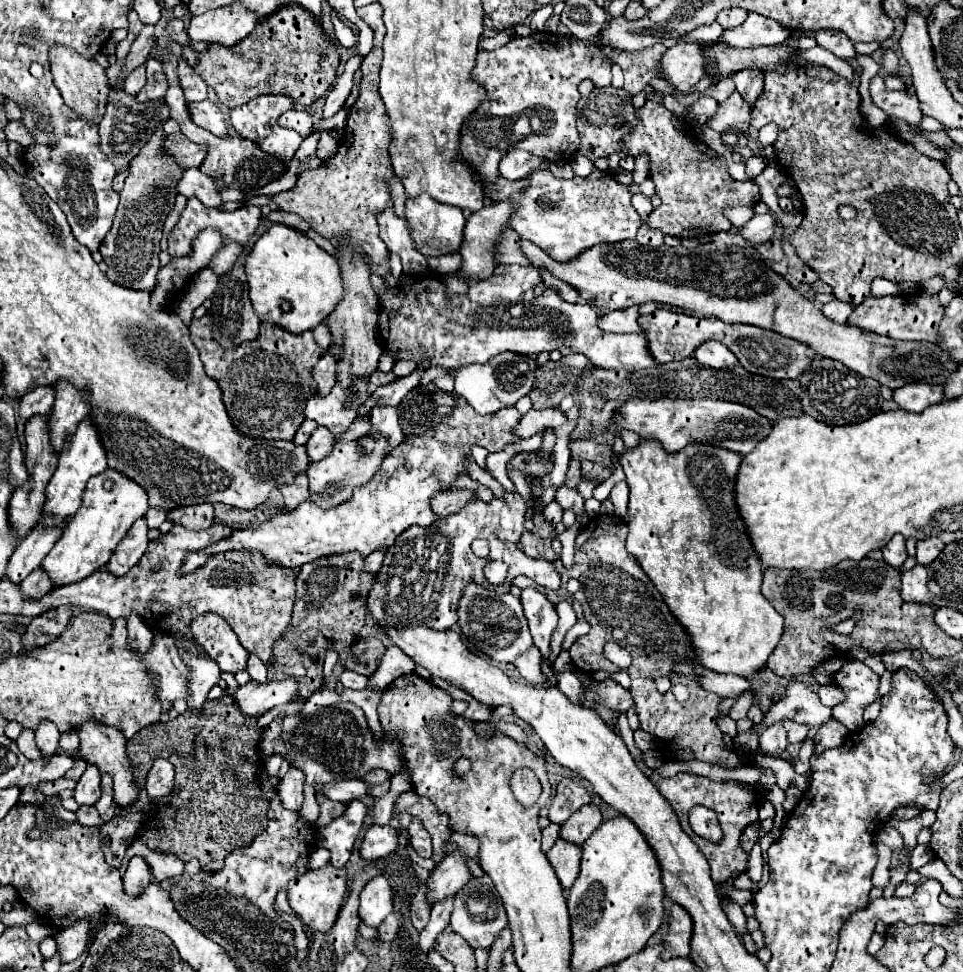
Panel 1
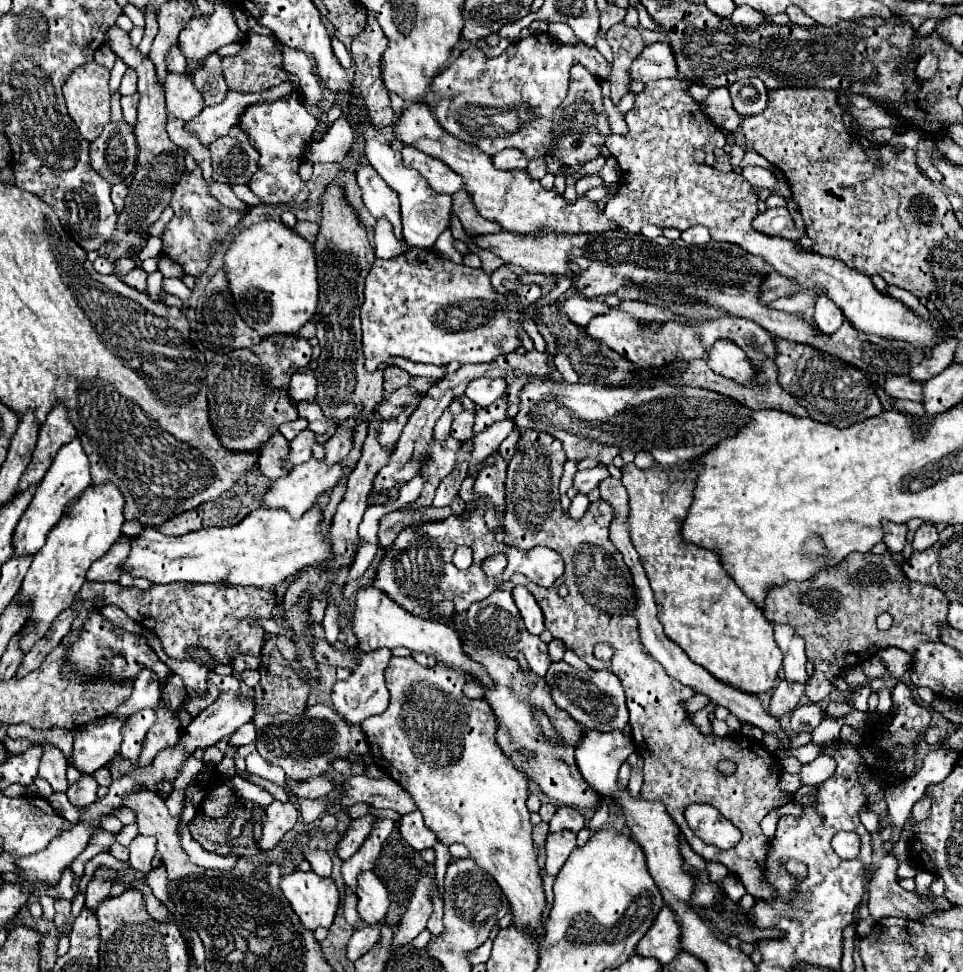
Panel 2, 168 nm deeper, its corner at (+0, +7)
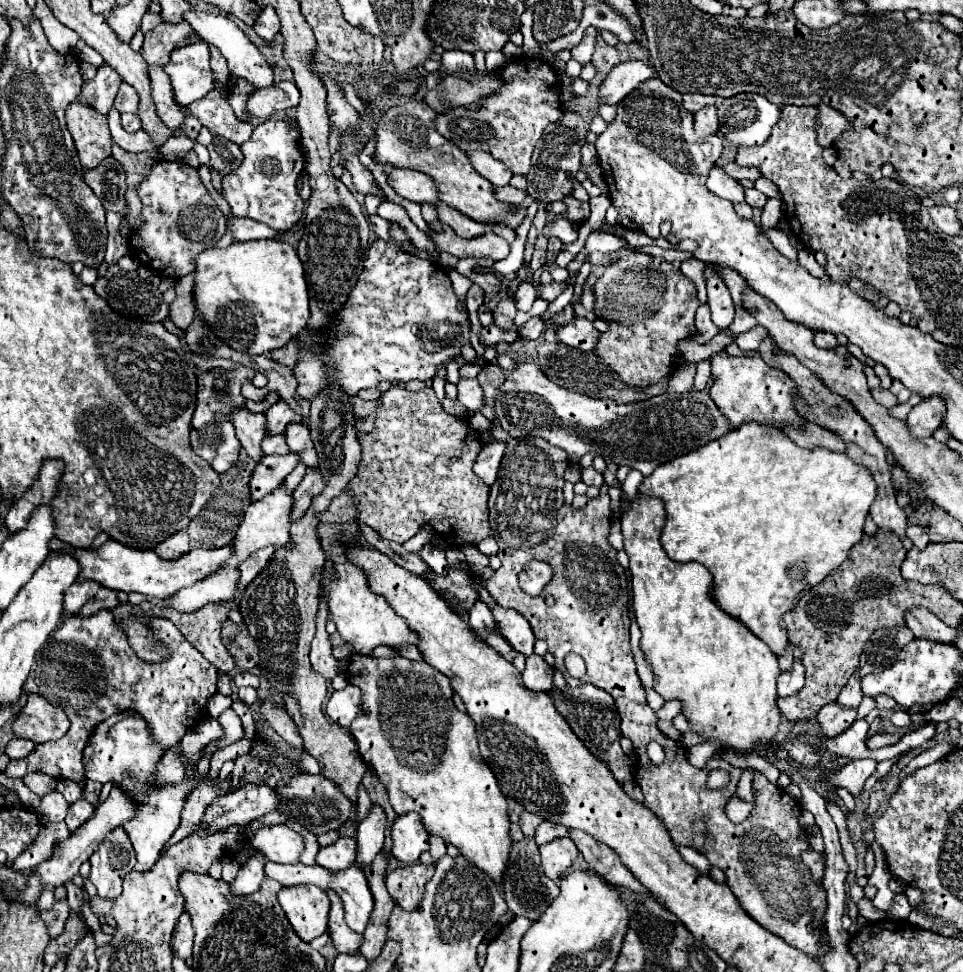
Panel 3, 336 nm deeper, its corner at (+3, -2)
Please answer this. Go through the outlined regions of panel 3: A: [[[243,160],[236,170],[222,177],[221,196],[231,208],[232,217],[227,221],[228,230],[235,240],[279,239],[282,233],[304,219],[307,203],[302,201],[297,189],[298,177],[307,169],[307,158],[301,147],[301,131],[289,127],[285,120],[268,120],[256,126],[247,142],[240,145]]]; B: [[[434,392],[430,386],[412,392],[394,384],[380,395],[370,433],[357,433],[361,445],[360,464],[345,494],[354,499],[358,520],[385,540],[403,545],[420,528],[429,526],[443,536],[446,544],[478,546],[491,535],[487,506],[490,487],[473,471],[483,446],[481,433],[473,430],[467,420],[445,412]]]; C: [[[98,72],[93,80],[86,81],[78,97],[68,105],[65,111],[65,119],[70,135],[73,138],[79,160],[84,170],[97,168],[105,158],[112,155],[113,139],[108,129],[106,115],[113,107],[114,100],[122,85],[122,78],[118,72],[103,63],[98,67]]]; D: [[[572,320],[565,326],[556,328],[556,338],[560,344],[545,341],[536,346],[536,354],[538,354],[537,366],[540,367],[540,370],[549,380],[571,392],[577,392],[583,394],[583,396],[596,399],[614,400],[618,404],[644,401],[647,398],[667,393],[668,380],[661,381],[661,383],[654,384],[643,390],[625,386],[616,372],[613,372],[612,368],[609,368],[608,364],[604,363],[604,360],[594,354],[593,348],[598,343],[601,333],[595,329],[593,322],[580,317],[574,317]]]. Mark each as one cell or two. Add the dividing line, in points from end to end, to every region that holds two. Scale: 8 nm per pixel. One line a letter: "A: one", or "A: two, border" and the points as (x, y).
A: two, border (233, 215), (239, 217), (247, 216), (261, 221), (281, 233)
B: one
C: two, border (75, 101), (87, 104), (105, 115)
D: two, border (560, 343), (577, 347), (583, 351), (592, 351)

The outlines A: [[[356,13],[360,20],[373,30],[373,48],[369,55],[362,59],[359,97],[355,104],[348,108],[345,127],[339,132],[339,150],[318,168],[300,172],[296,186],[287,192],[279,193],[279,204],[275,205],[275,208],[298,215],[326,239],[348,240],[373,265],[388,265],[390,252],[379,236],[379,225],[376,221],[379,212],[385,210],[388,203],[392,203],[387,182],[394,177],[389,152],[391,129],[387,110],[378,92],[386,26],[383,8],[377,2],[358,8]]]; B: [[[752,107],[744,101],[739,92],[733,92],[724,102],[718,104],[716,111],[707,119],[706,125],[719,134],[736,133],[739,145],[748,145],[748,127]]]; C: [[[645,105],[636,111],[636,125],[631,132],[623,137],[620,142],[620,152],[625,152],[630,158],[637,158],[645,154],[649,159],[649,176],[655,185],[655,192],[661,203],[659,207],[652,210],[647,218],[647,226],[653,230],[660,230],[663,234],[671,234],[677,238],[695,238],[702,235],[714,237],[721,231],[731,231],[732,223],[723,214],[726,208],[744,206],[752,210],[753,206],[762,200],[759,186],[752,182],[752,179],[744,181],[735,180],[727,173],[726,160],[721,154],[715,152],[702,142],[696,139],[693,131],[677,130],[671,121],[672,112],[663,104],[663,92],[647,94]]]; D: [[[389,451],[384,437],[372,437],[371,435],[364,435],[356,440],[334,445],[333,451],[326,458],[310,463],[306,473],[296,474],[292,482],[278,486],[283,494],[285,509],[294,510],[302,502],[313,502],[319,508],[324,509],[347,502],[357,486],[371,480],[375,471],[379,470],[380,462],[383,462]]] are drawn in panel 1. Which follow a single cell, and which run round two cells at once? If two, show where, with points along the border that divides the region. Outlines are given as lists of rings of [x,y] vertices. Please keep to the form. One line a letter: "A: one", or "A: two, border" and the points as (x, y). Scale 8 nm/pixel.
A: one
B: one
C: one
D: two, border (306, 473), (307, 487), (310, 501)

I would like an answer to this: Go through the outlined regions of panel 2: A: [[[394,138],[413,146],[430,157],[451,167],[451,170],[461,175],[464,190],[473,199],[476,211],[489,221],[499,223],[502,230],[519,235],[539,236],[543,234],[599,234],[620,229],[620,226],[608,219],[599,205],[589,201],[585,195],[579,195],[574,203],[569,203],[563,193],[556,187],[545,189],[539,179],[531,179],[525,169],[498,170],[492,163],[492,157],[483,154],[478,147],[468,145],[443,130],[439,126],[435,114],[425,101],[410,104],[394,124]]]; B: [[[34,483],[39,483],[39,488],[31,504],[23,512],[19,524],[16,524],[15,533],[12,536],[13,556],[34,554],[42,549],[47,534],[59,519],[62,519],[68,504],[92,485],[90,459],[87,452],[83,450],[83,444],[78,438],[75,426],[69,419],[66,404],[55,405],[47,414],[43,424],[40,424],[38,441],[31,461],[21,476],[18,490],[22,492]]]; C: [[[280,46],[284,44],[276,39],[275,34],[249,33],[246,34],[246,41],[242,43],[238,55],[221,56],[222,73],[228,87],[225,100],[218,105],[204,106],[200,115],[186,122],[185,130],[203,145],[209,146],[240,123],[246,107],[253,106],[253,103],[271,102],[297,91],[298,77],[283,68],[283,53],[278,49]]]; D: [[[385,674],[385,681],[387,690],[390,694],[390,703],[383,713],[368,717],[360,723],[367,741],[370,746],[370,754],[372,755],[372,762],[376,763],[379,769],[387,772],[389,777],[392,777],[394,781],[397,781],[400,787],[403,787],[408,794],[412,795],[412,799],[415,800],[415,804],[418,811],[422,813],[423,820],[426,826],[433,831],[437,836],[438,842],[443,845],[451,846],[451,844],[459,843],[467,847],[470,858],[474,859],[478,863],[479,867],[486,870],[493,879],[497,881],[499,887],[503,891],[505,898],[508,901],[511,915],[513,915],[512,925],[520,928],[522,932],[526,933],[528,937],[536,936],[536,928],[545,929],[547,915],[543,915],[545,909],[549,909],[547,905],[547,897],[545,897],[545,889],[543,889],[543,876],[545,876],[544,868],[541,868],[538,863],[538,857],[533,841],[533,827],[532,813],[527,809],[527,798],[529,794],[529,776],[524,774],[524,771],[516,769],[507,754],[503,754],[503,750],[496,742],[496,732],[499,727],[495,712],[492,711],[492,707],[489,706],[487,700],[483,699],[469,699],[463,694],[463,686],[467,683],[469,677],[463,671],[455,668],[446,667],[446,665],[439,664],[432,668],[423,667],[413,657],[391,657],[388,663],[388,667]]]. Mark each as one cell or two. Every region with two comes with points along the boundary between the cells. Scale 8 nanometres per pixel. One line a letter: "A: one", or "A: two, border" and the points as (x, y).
A: one
B: two, border (77, 437), (75, 436), (58, 449), (39, 482)
C: two, border (293, 75), (288, 81), (280, 82), (258, 92), (245, 93), (237, 90), (228, 90)
D: one

